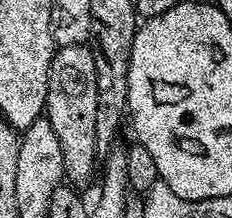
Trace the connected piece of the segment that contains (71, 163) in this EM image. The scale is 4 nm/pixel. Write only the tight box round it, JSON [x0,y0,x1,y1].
[44,45,100,189]

